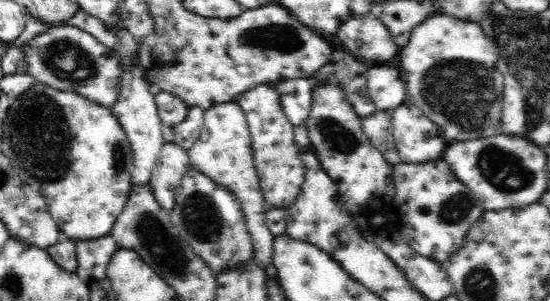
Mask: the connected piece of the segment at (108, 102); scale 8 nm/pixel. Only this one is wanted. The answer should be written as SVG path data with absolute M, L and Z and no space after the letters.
M56 25L31 38L22 48L28 74L38 82L66 92L76 92L93 103L112 108L119 93L122 67L116 50L72 25Z

